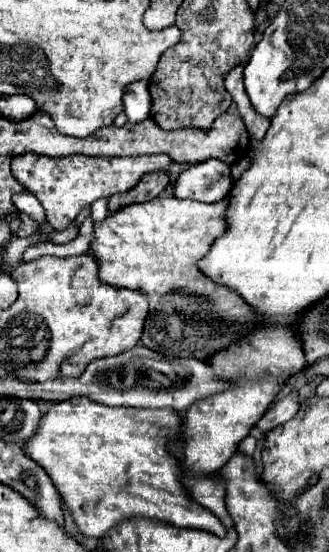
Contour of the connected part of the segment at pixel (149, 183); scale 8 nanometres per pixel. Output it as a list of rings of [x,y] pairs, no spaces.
[[[152,171],[152,173],[146,173],[138,185],[134,189],[130,189],[128,193],[118,193],[118,195],[112,195],[110,197],[110,203],[108,203],[108,211],[114,213],[118,211],[120,207],[124,205],[132,205],[132,203],[144,203],[144,201],[152,201],[156,199],[164,187],[170,183],[170,177],[166,171]]]

